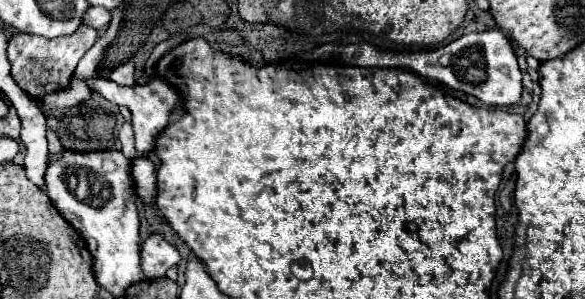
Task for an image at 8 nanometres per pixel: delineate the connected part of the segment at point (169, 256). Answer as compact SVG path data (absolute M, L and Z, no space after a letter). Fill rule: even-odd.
M150 234L140 250L140 266L146 278L162 278L166 270L180 262L178 250L162 236L162 234Z

